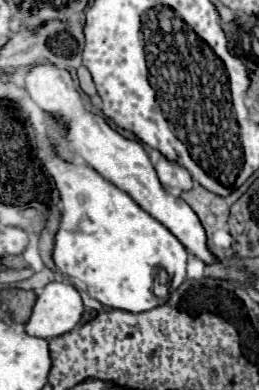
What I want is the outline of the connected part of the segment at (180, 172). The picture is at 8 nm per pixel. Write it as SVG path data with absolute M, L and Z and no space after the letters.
M161 156L159 162L155 164L155 170L157 170L159 182L163 186L173 186L173 188L179 188L179 190L193 188L191 174L181 164L177 164L177 162L171 162L171 160Z

